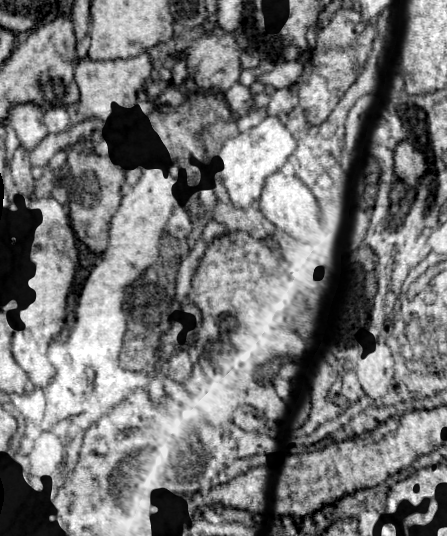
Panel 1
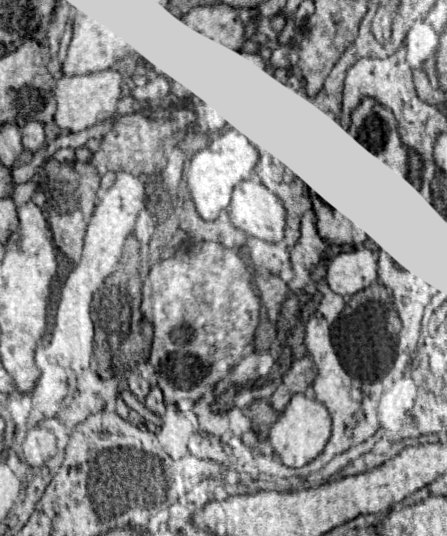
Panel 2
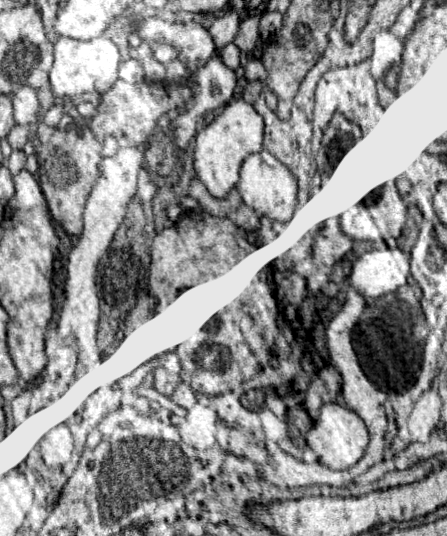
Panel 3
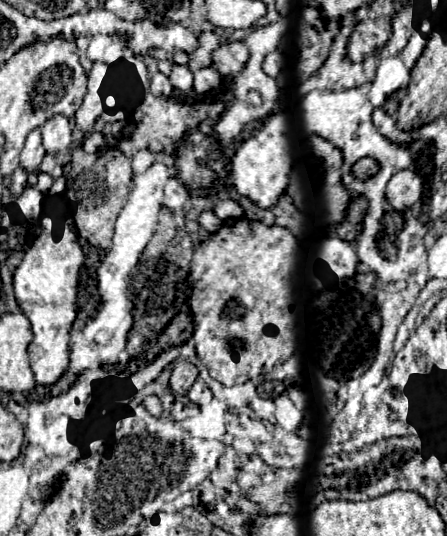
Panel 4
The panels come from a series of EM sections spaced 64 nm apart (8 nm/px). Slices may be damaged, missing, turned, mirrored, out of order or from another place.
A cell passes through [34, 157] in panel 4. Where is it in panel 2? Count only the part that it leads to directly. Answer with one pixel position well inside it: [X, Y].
[9, 145]

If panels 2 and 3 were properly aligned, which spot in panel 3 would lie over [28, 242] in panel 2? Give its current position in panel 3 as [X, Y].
[24, 213]

